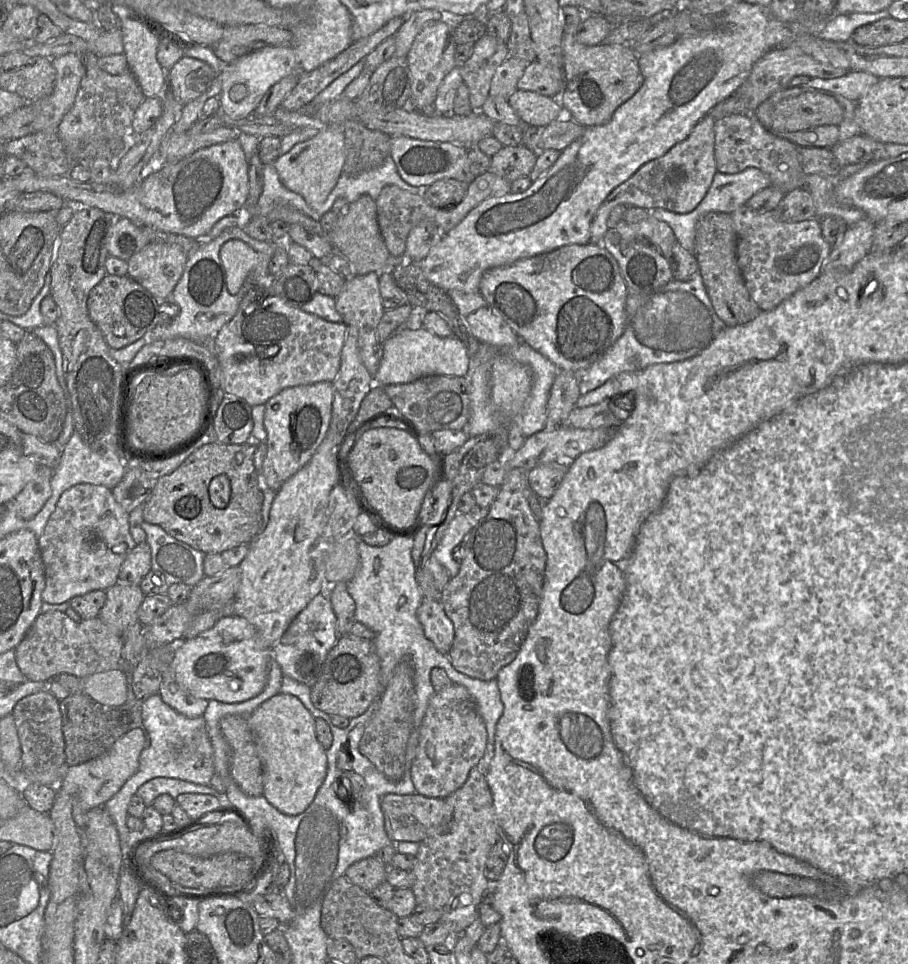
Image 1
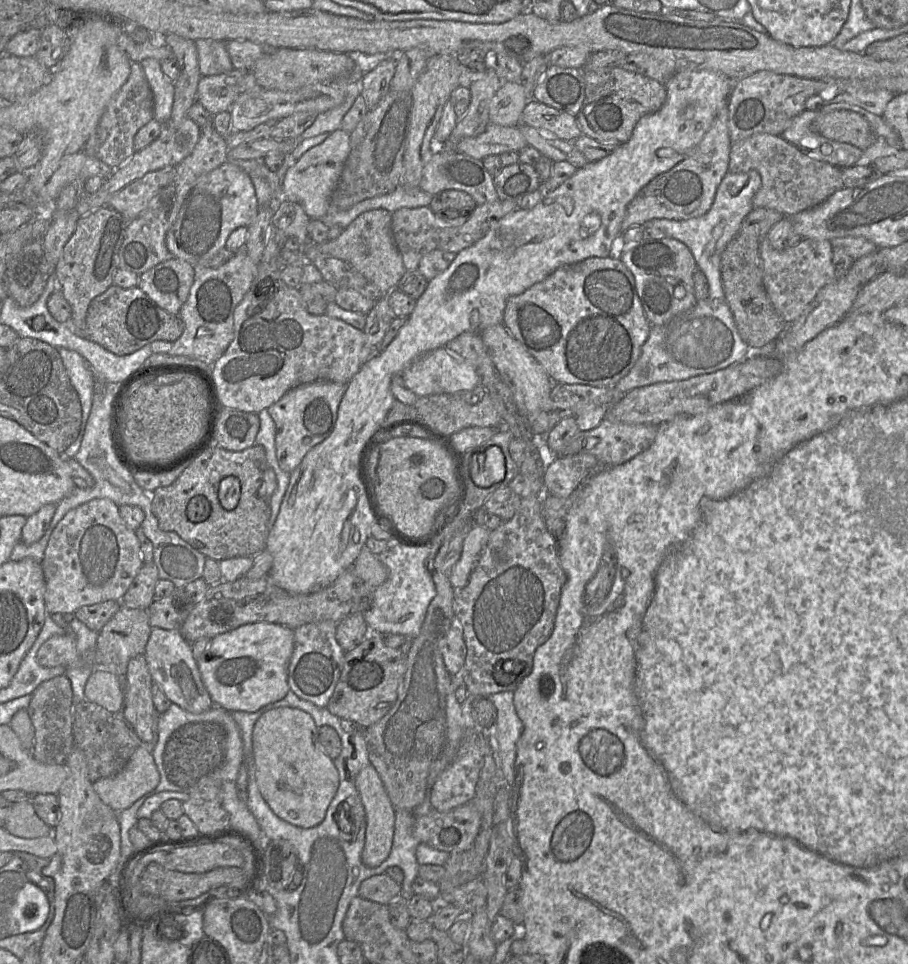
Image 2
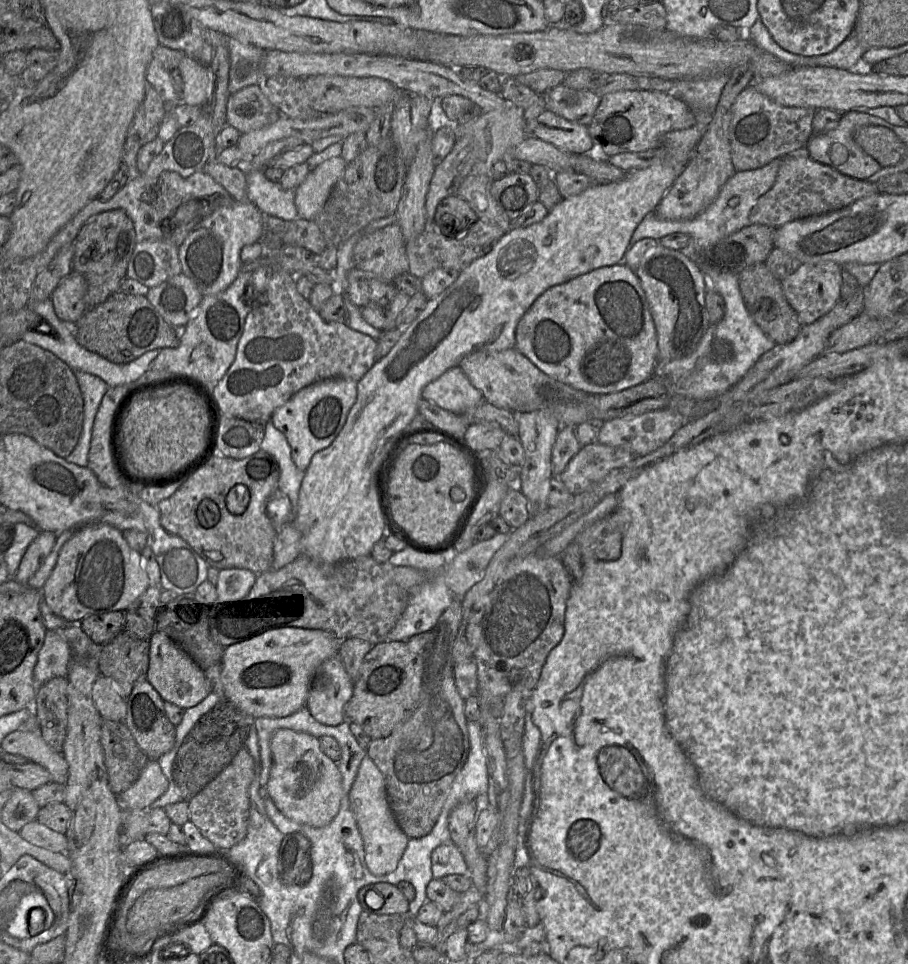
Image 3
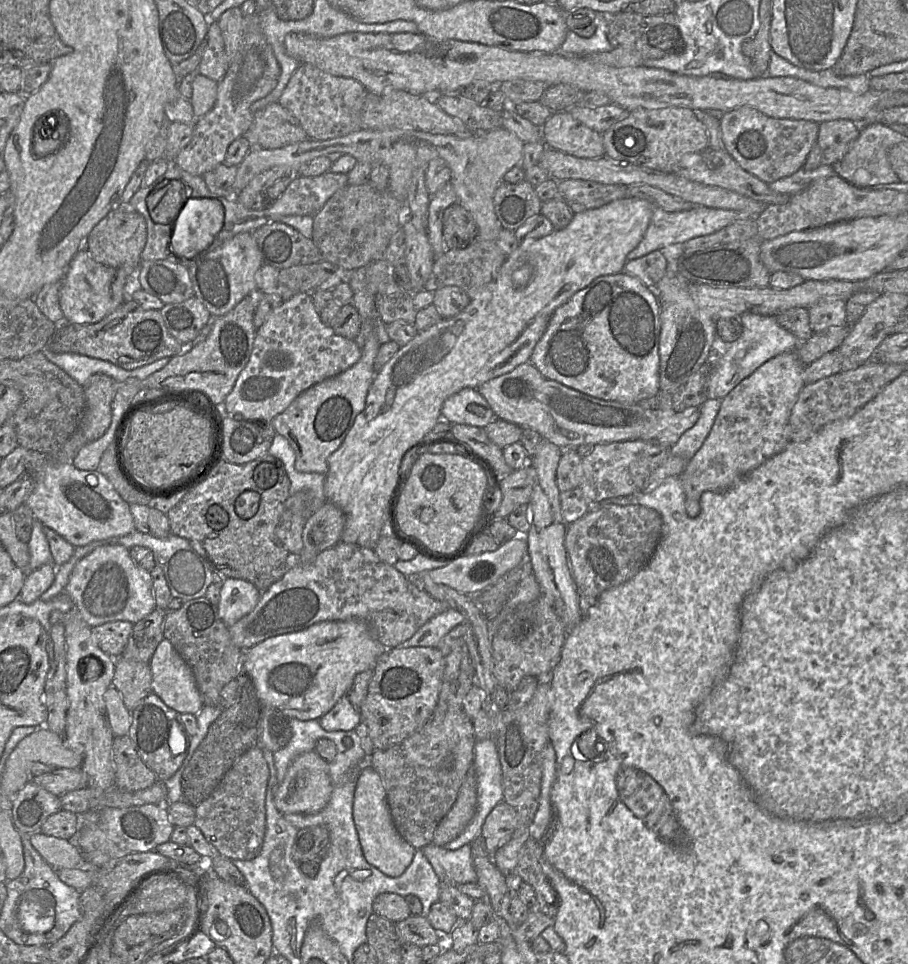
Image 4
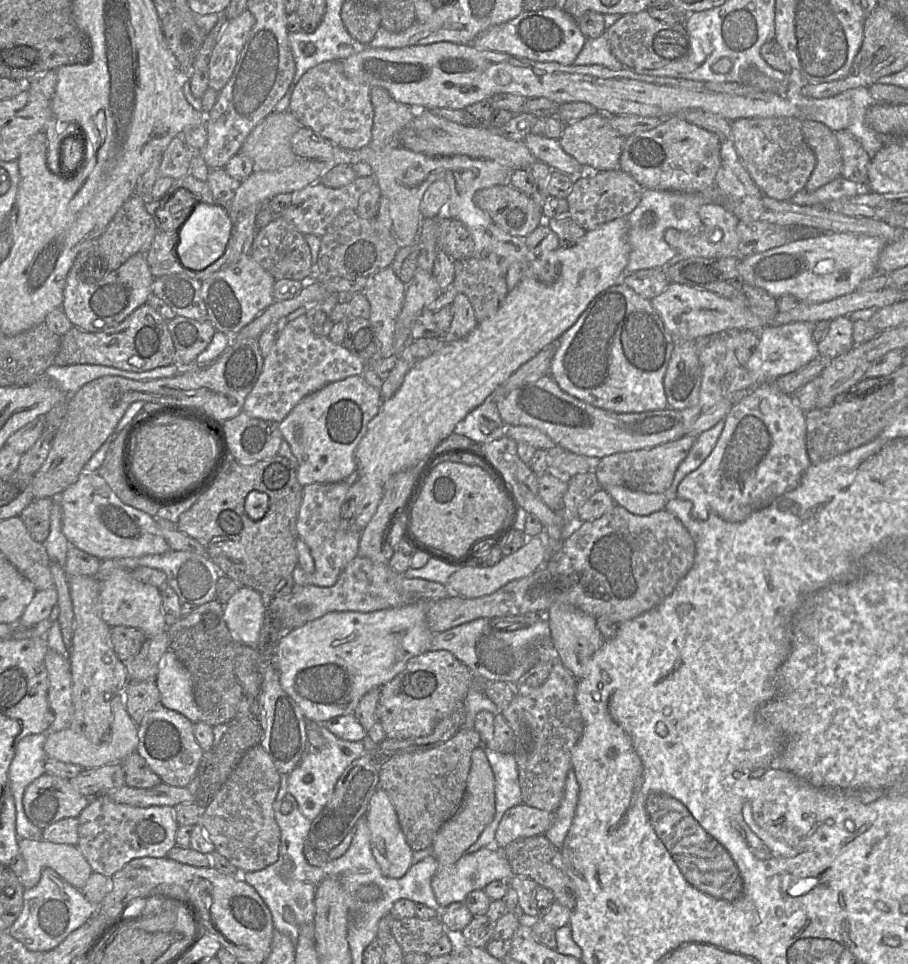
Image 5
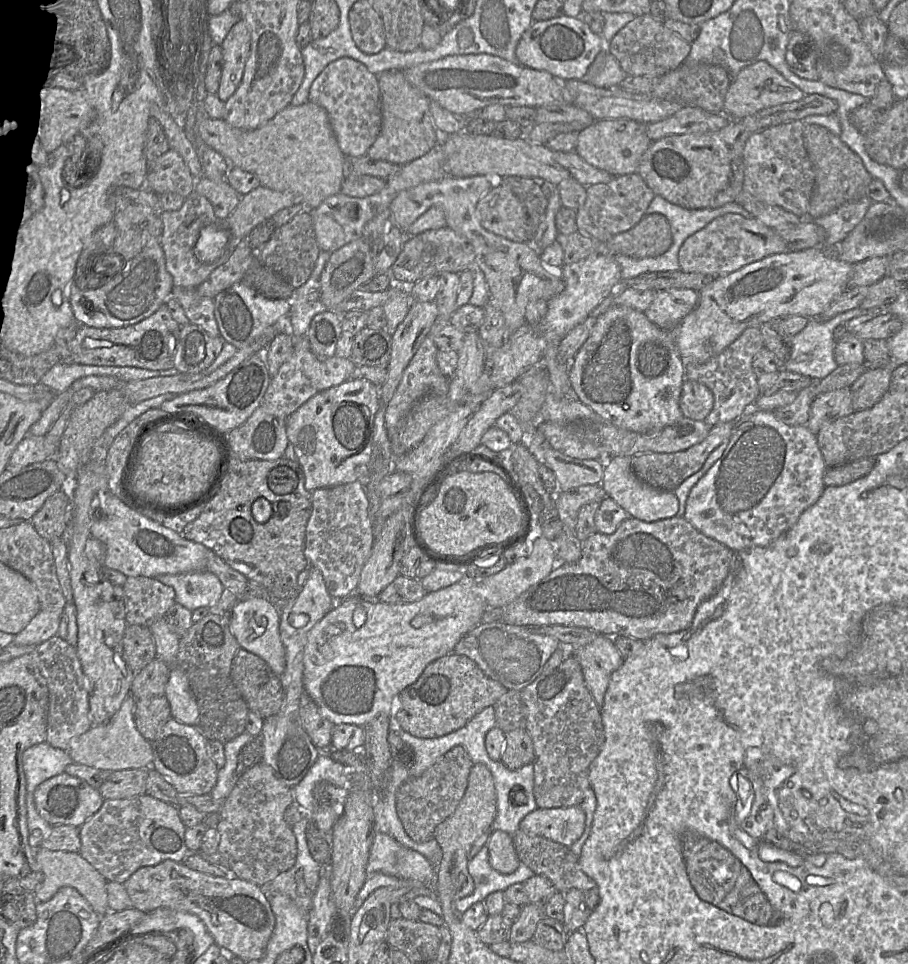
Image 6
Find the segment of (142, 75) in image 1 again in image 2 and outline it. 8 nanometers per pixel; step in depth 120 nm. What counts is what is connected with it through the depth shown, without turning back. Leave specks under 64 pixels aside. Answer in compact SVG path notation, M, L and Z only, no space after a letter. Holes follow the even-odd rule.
M146 58L140 64L153 93L154 118L162 125L171 117L174 101L173 81L163 73L157 59Z

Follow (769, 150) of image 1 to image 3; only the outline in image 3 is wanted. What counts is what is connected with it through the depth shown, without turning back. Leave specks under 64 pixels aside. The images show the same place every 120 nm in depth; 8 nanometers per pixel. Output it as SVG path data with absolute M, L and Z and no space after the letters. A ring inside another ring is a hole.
M803 148L781 159L773 187L759 198L751 210L749 221L777 230L788 222L834 212L876 193L880 190L872 181L844 175L809 157L806 148Z

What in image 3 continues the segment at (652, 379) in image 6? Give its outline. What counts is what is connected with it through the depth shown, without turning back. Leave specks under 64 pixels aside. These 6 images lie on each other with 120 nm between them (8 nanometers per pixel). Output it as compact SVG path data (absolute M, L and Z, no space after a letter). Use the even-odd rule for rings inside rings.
M625 263L594 269L541 294L516 327L515 348L547 376L587 394L611 394L653 376L658 359L654 321L641 283Z

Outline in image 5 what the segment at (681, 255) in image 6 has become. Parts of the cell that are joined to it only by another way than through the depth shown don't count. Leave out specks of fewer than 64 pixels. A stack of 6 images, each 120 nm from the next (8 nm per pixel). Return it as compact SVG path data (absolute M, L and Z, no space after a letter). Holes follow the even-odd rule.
M705 204L699 209L702 227L698 233L680 232L675 229L667 229L665 240L672 246L682 259L692 257L702 258L724 258L734 257L740 260L747 258L739 250L739 239L737 236L737 225L740 220L731 212L720 205Z

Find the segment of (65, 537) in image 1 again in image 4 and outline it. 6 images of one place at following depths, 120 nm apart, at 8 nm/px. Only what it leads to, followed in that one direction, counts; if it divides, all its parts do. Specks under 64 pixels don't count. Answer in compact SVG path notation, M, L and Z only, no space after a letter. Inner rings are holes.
M113 541L98 545L92 552L75 564L62 594L70 598L74 607L77 608L84 621L90 627L113 621L128 621L135 624L156 608L150 573L132 560L129 549Z

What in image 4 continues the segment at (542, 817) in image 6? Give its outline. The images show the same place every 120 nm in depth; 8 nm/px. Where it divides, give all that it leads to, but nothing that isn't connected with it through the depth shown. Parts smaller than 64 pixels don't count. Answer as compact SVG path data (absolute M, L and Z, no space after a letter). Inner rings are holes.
M505 802L497 804L486 817L482 826L482 837L490 854L506 844L518 826L516 810Z

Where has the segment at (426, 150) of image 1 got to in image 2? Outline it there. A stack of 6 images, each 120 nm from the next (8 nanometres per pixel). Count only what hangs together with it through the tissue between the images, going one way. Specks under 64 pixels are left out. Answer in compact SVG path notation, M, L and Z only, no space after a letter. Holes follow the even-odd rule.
M436 150L424 166L419 189L431 195L445 190L463 191L473 198L476 205L494 203L499 199L493 176L486 170L482 161L458 151Z

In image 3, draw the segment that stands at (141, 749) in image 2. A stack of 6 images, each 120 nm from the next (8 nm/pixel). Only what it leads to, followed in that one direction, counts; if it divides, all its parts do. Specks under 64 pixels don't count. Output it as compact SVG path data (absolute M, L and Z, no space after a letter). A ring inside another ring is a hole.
M149 759L138 780L117 799L125 811L141 810L150 807L167 789L168 781L158 761Z

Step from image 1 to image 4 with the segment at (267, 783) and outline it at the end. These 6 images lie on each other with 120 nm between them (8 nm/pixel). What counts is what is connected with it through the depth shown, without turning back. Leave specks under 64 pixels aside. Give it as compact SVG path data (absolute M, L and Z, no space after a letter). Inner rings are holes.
M314 750L296 757L279 782L274 795L276 809L281 814L313 814L323 810L331 799L334 786L329 774L329 763Z

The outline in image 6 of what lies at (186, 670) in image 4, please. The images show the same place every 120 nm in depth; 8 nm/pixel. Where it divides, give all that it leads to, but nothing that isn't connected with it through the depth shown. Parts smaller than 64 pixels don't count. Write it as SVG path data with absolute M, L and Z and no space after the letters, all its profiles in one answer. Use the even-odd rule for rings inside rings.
M178 665L170 668L165 696L173 718L186 725L197 726L199 720L197 701L186 673Z

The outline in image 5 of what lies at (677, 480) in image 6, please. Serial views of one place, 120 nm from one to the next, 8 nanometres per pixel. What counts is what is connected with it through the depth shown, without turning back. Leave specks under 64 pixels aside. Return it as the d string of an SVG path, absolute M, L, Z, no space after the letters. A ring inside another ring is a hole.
M685 435L653 448L612 454L599 459L594 472L602 488L617 485L637 492L663 493L671 486L676 470L687 456L694 440L694 436Z

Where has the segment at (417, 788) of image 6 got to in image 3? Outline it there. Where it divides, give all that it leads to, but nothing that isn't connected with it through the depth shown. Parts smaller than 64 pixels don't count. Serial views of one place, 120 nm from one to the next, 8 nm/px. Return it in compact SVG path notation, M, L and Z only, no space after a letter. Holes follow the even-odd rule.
M454 597L434 627L434 641L423 655L422 686L414 709L388 737L371 740L366 750L383 775L390 809L409 839L432 831L470 751L464 700L453 675L452 648L461 619L462 605Z

